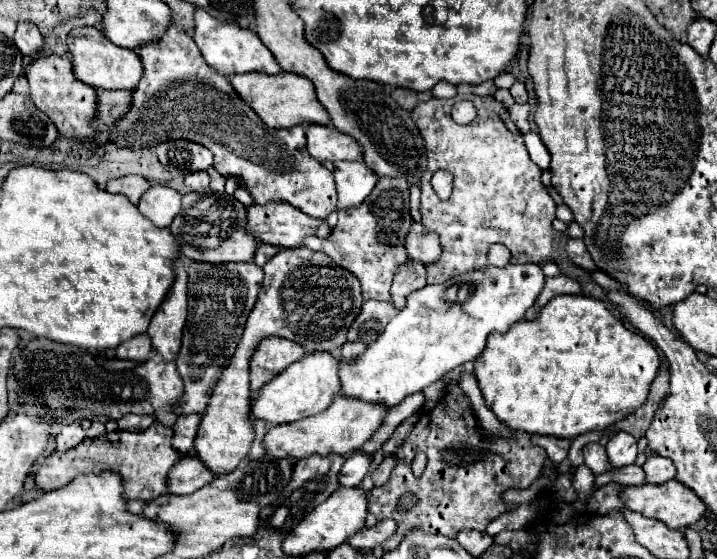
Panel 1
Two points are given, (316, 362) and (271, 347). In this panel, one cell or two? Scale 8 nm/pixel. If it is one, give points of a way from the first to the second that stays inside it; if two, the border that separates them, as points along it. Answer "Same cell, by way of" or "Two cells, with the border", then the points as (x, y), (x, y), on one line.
Two cells, with the border (251, 393), (259, 392), (266, 384), (269, 384), (276, 378), (280, 372), (283, 372), (290, 364), (304, 358), (307, 353)

